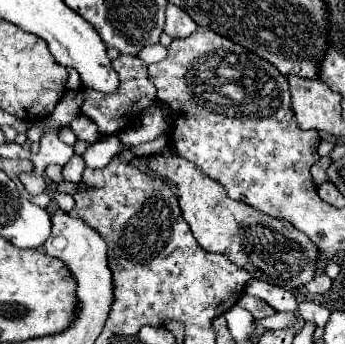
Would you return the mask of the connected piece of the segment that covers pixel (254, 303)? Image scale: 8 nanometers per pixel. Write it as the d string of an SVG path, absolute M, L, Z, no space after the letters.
M243 294L237 304L239 304L241 308L249 310L255 318L267 318L267 316L273 316L273 314L277 312L277 310L271 308L267 302L263 302L263 300L255 298L255 296L249 296L249 294Z

